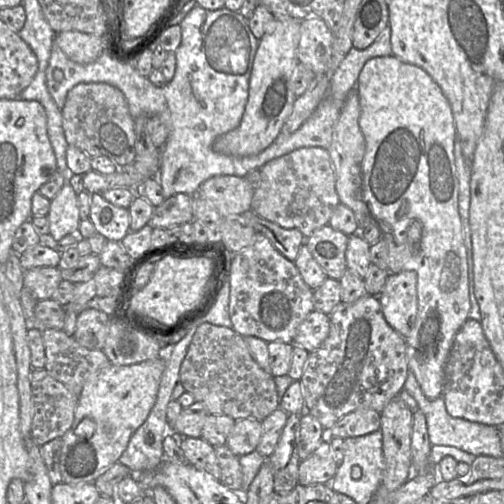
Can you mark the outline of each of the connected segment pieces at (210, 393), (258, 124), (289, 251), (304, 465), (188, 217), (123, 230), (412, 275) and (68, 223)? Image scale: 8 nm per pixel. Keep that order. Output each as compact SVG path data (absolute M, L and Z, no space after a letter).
M208 322L196 328L180 366L179 382L187 392L194 396L196 401L205 405L209 414L227 415L234 420L254 418L262 421L279 408L280 398L276 390L274 377L257 364L245 344L244 337L232 328Z
M275 17L264 36L259 39L241 121L236 128L215 138L211 145L214 152L235 157L256 155L280 134L297 98L295 88L296 68L300 63L297 58L300 21L294 18Z
M249 209L242 214L257 234L265 236L274 248L286 259L294 262L301 245L306 245L306 239L298 229L286 229L270 222Z
M323 441L309 457L300 461L298 482L301 485L324 484L334 477L337 468L329 441Z
M179 193L166 198L162 204L154 207L148 224L152 228L167 229L174 225L192 222L193 196L196 195Z
M101 193L92 194L88 218L94 224L96 232L107 240L120 242L130 232L128 208L115 206Z
M411 270L390 274L377 296L387 323L402 337L412 331L417 311L417 274Z
M65 183L58 194L50 200L47 218L49 235L53 240L59 241L67 234L77 234L81 221L79 203L77 194L69 183Z

